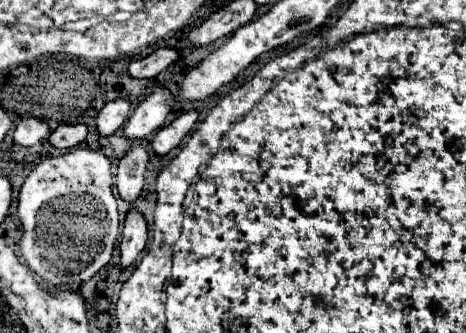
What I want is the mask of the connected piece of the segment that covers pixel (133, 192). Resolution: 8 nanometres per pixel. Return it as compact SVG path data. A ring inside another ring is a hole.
M144 145L132 147L118 163L118 175L116 175L116 187L120 193L120 199L134 203L142 191L144 185L144 171L148 163L148 151Z

